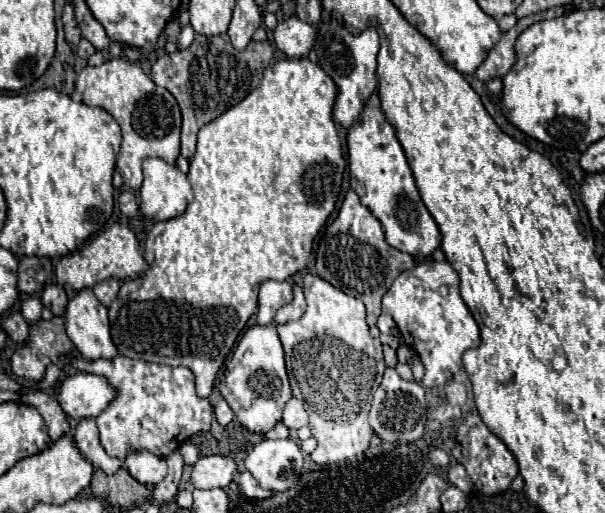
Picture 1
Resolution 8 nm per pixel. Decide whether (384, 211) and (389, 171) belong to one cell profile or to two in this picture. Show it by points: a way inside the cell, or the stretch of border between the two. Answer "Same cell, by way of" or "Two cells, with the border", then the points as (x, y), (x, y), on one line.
Same cell, by way of (388, 191)

